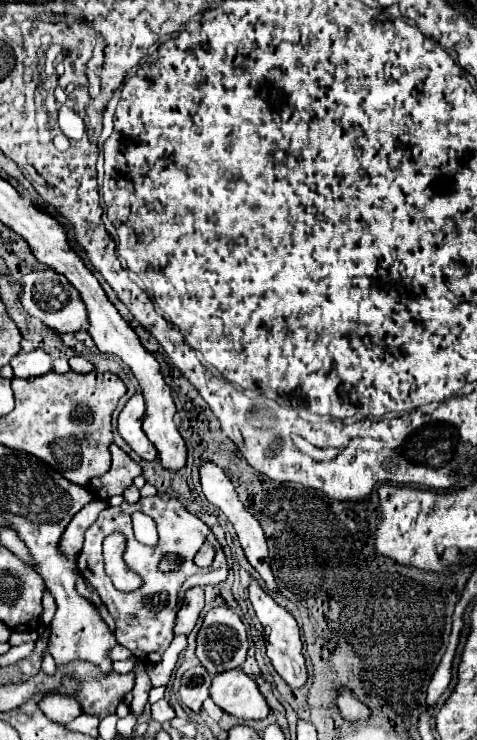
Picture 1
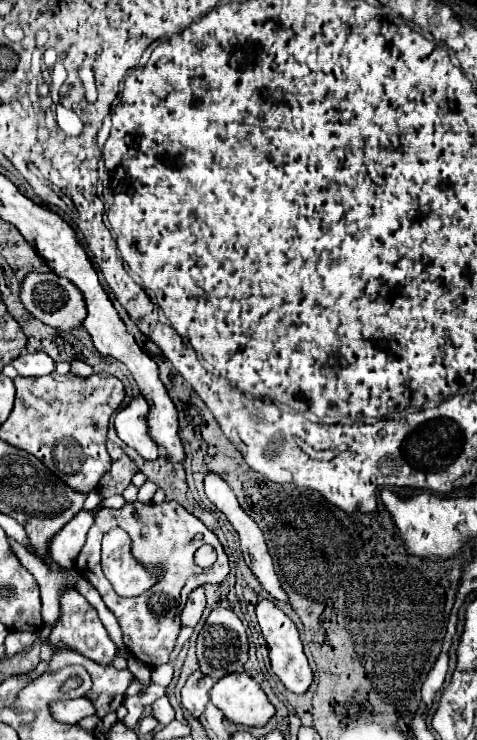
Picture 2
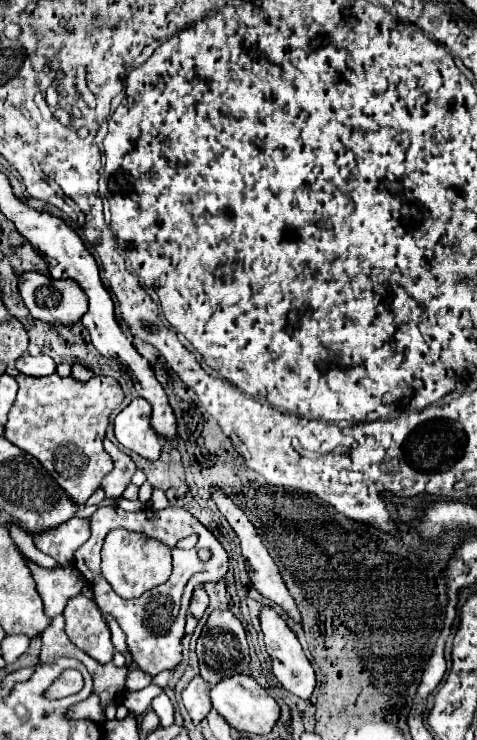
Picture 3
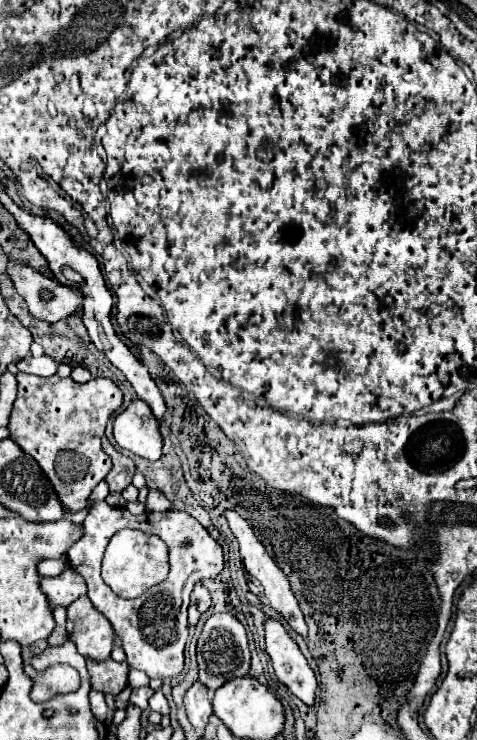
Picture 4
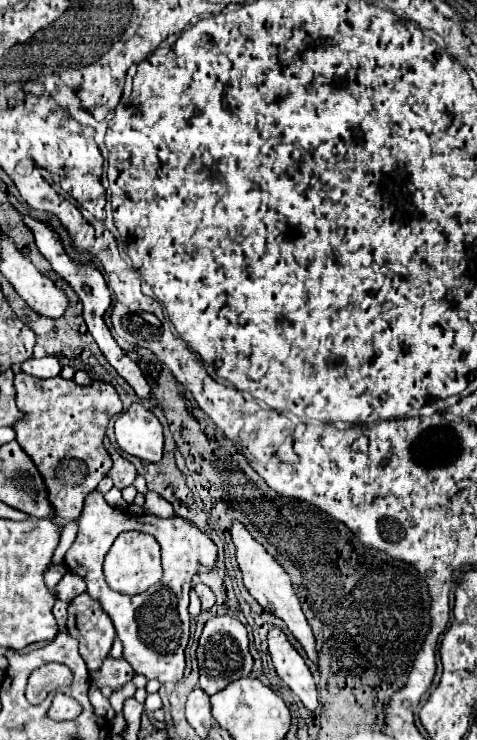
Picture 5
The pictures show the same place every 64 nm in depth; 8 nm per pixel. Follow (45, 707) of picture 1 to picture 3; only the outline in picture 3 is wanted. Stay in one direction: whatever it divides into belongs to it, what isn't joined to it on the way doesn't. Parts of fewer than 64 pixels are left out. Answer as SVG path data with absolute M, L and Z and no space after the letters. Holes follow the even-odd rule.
M92 692L92 696L88 700L84 700L84 704L76 704L76 708L72 708L72 712L68 712L68 716L72 718L90 718L94 722L106 722L106 714L104 708L100 704L98 694Z

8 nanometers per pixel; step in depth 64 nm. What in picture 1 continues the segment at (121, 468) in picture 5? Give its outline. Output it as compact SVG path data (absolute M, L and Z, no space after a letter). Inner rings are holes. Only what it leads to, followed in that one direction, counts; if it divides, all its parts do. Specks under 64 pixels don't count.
M116 444L110 446L110 454L112 454L112 468L104 476L92 480L90 484L90 490L100 500L108 500L110 496L122 494L132 484L132 480L138 474L142 474L142 468Z

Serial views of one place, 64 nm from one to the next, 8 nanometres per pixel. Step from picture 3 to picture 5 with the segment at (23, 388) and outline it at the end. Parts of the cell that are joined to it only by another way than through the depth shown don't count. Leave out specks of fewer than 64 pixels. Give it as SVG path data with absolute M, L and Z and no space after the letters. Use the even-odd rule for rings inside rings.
M20 372L14 378L14 388L16 404L24 412L24 418L14 426L16 442L20 442L44 478L48 500L52 500L54 508L54 524L66 526L80 516L86 494L112 468L112 458L102 440L110 418L122 412L122 402L108 382L78 386L74 380L64 380L62 376L36 380Z

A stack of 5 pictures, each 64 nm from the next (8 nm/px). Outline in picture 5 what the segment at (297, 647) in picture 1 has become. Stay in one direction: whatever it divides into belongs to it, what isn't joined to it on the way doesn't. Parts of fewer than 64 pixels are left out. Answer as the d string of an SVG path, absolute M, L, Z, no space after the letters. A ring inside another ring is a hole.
M272 628L268 634L268 652L272 656L274 668L278 676L286 682L286 686L302 700L302 704L314 712L318 706L318 692L308 670L304 658L292 648L288 638L280 628Z

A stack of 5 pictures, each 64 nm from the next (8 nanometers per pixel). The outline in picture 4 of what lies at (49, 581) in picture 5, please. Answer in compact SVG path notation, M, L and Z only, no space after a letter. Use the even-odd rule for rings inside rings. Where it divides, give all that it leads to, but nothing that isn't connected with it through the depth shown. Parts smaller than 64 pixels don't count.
M42 560L40 566L38 566L38 572L40 572L44 578L60 576L64 570L66 570L66 562L62 562L62 560Z

